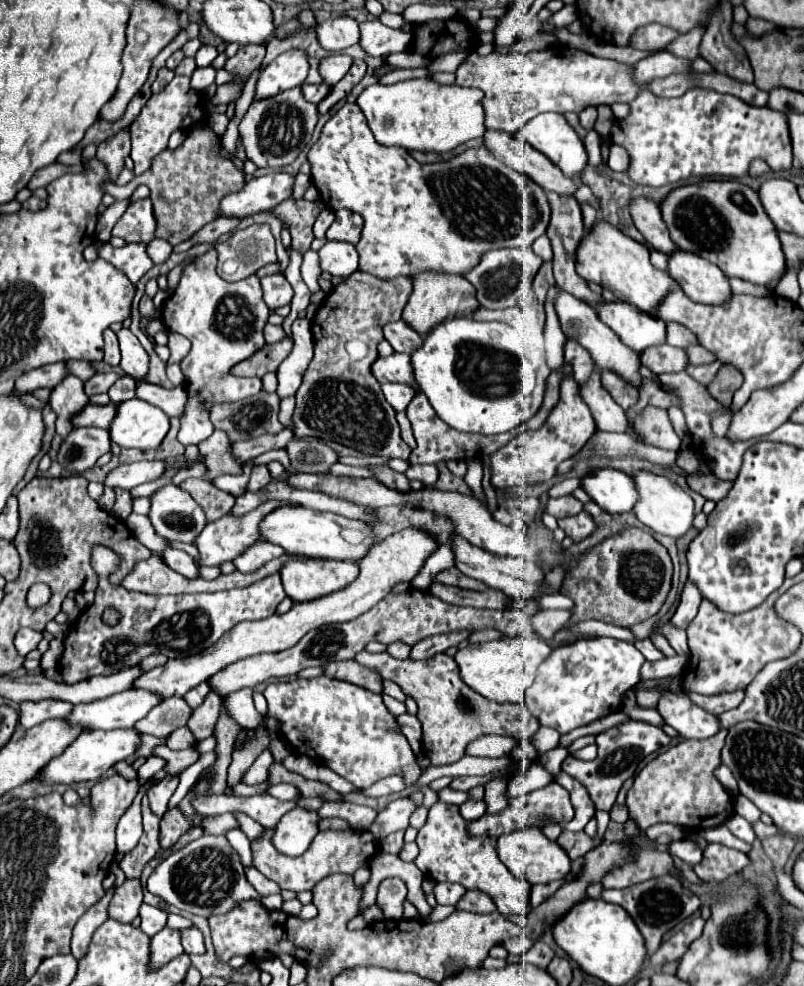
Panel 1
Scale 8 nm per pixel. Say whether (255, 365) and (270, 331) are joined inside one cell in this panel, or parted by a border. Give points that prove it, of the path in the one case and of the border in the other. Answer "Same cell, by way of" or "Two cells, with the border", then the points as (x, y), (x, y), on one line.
Two cells, with the border (265, 344), (275, 344), (276, 342), (280, 342), (280, 340), (284, 340), (284, 338), (287, 337)

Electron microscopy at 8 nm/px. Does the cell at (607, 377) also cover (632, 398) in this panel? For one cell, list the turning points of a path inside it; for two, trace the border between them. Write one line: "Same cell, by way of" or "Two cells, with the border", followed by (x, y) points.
Same cell, by way of (619, 390)

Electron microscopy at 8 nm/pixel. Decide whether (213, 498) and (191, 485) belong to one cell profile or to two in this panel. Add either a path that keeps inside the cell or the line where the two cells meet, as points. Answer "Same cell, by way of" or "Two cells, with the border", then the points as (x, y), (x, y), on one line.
Same cell, by way of (202, 494)

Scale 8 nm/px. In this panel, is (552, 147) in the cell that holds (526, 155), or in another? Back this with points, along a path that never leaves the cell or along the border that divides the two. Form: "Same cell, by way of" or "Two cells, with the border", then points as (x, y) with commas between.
Two cells, with the border (515, 135), (518, 142), (528, 143), (538, 152), (542, 152), (567, 177), (570, 177), (571, 181), (575, 182), (576, 189), (573, 196)

